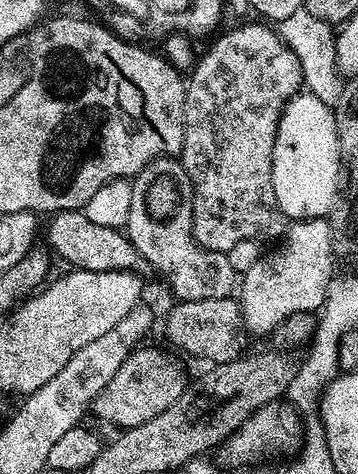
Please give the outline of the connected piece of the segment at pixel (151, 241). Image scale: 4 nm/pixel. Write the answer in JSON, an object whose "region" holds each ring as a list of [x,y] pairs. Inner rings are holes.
{"region":[[[161,156],[149,162],[131,181],[132,197],[130,214],[126,225],[126,235],[138,250],[147,265],[157,268],[164,275],[166,283],[172,287],[177,301],[205,300],[206,298],[226,298],[232,296],[238,288],[238,273],[230,266],[228,253],[209,252],[197,242],[192,233],[192,183],[179,159]]]}

